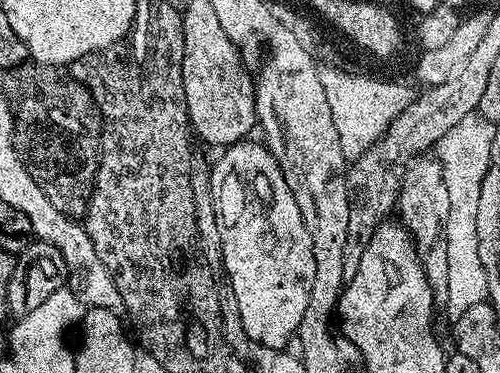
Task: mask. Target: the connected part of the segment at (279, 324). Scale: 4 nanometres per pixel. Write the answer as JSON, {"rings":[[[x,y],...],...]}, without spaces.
{"rings":[[[240,142],[222,149],[220,156],[223,157],[215,165],[210,165],[212,200],[221,232],[225,270],[231,279],[247,337],[256,345],[264,344],[267,348],[275,348],[271,350],[283,350],[298,333],[302,315],[309,305],[317,262],[313,260],[313,238],[309,238],[309,230],[305,230],[301,210],[295,195],[289,190],[289,182],[277,158],[273,158],[266,143],[251,143]]]}

